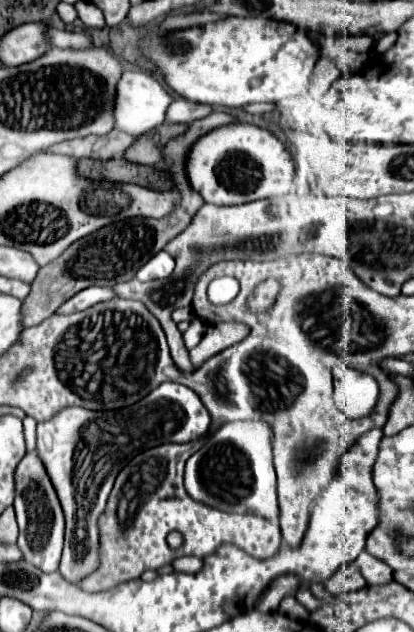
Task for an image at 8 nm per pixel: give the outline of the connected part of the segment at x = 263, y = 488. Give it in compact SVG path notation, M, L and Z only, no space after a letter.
M233 422L221 426L185 464L187 494L211 508L231 514L253 514L279 520L275 470L263 470L261 458L271 456L271 434L265 422Z

